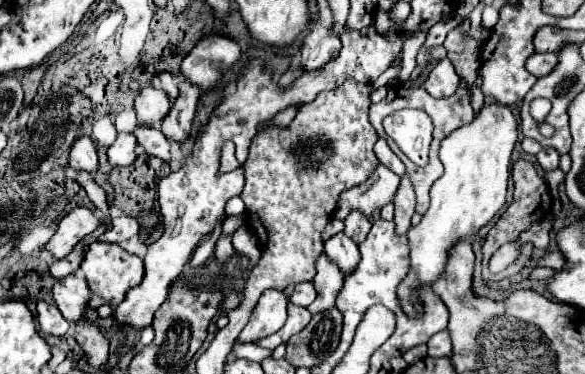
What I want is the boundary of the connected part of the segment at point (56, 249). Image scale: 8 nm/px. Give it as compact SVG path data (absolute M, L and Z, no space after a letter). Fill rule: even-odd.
M76 207L60 221L58 231L54 233L46 249L52 251L56 259L64 259L84 235L92 233L98 227L100 219L94 215L94 211L90 211L88 207Z

